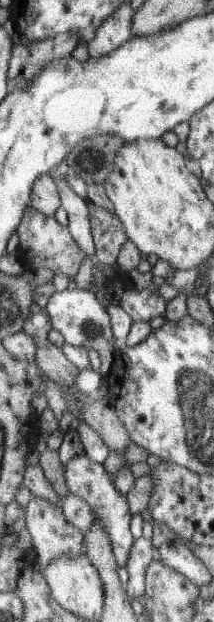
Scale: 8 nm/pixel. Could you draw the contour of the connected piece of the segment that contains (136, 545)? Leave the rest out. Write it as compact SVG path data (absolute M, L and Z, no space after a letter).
M144 537L134 539L126 567L129 573L126 591L130 601L140 600L140 597L144 596L145 577L153 561L154 553L155 548L151 540Z

